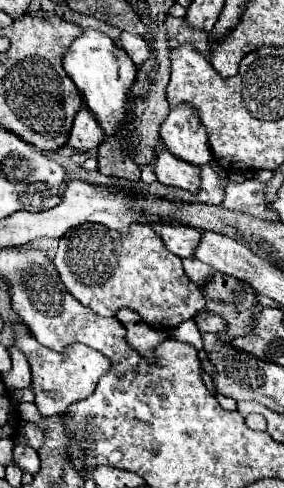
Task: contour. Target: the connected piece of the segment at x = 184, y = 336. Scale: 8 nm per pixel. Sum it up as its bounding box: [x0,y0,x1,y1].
[168,319,202,349]

